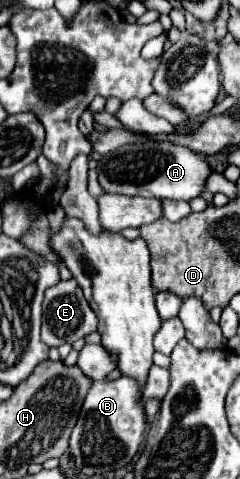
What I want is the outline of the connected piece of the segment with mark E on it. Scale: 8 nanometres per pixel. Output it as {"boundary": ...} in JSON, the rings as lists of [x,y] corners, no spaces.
{"boundary":[[[74,278],[60,280],[58,284],[50,286],[44,294],[44,316],[42,316],[42,342],[48,346],[60,346],[64,342],[76,342],[84,338],[86,334],[94,332],[98,326],[98,318],[88,306],[82,288]]]}

